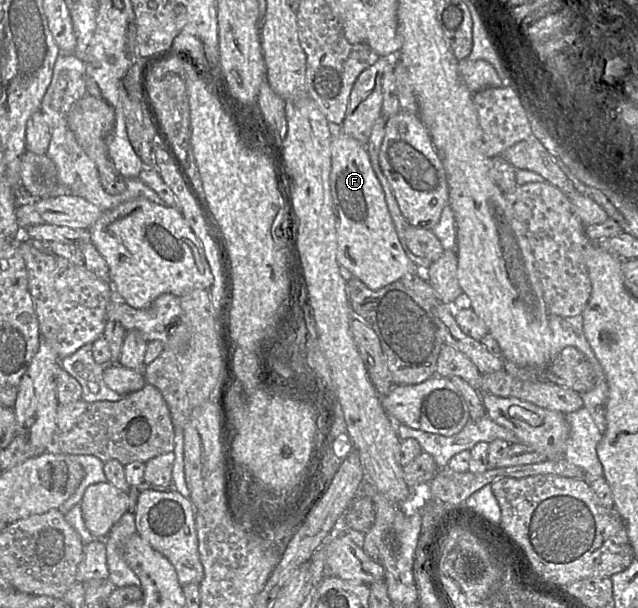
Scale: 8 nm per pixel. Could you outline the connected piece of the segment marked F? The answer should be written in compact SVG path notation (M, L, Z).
M340 125L331 126L333 127L333 137L330 143L331 170L329 181L336 214L336 259L340 267L347 271L352 278L359 279L371 290L378 290L407 274L416 273L418 267L409 259L398 239L385 200L385 193L373 168L367 145L341 132Z

